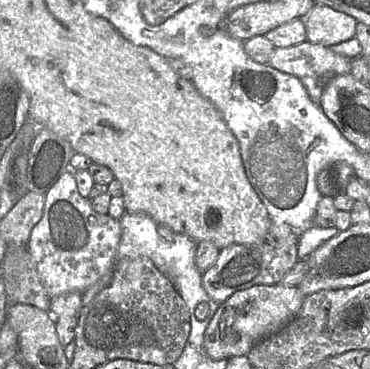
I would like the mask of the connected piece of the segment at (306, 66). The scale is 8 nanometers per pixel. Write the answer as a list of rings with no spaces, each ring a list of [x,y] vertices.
[[[308,40],[286,48],[275,47],[268,62],[272,68],[297,77],[305,87],[310,99],[320,105],[321,97],[326,85],[335,77],[351,72],[351,62],[345,56],[333,52],[329,47],[314,44]]]

